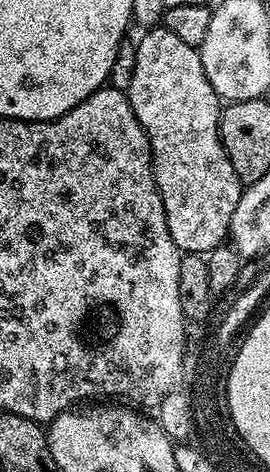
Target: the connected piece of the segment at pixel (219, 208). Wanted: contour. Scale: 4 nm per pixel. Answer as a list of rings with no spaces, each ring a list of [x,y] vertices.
[[[163,25],[145,30],[142,35],[136,43],[137,61],[126,94],[152,150],[154,181],[162,197],[166,225],[174,245],[181,253],[207,253],[229,238],[228,226],[242,190],[234,165],[230,165],[230,157],[226,157],[226,149],[220,140],[222,100],[214,93],[206,69],[202,69],[197,48],[186,45],[186,41],[180,40]]]

